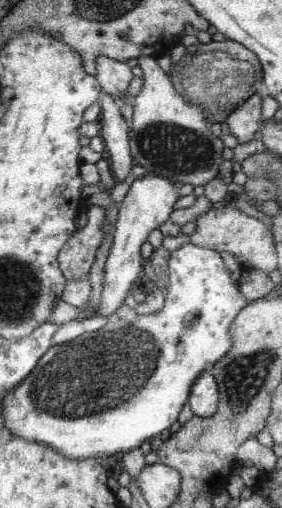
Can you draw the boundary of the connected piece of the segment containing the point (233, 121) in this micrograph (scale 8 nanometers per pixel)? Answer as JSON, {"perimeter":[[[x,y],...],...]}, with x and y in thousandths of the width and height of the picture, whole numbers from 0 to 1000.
{"perimeter":[[[908,183],[887,197],[869,199],[830,222],[809,228],[798,238],[809,244],[816,262],[830,266],[851,281],[887,278],[894,272],[915,272],[915,250],[929,240],[926,211],[929,183]]]}

